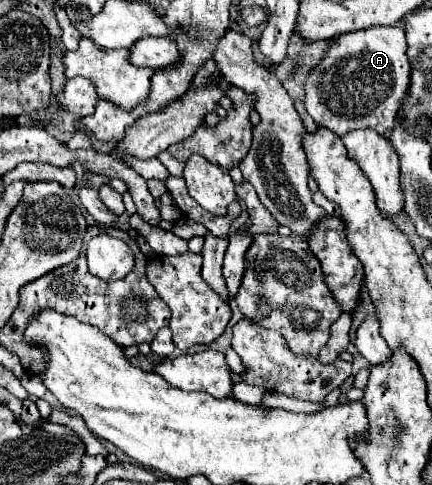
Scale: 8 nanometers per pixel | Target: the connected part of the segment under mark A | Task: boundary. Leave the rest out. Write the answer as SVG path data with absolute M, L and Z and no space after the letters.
M375 26L331 40L327 54L305 80L305 110L335 134L371 128L379 134L393 130L397 110L409 92L411 62L401 26Z

